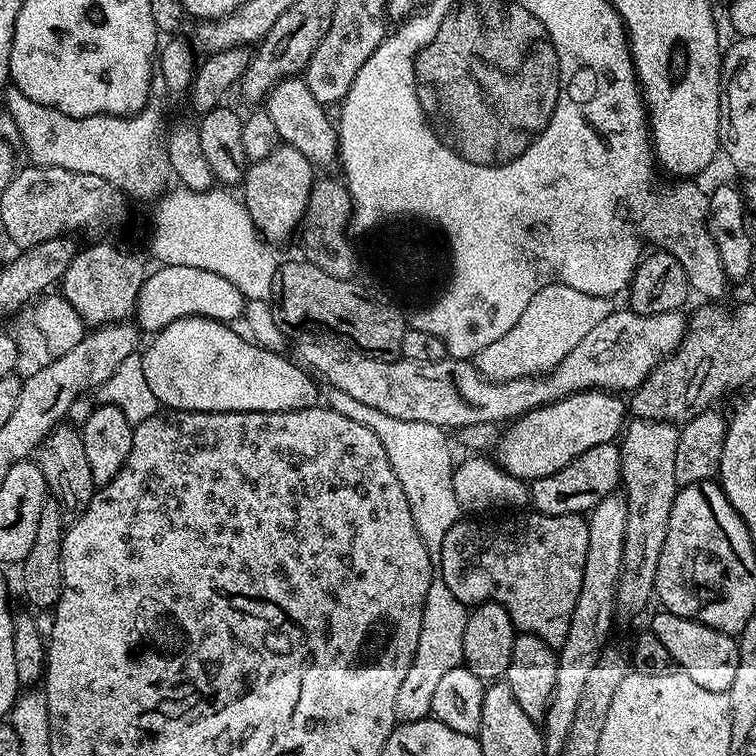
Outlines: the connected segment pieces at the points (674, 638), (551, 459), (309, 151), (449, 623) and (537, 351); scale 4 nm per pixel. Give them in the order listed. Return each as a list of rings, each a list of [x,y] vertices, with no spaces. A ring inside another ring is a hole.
[[[660,610],[657,613],[650,624],[650,631],[658,638],[662,638],[662,646],[666,646],[669,661],[679,671],[694,678],[698,686],[715,692],[731,693],[734,678],[738,678],[738,662],[740,661],[740,646],[737,637],[714,630],[696,620],[675,616],[673,612]]]
[[[576,392],[564,400],[544,404],[516,417],[499,437],[494,449],[495,463],[525,482],[562,470],[562,466],[574,462],[578,454],[586,454],[586,450],[599,444],[613,443],[621,435],[626,424],[626,404],[620,400],[623,399],[615,392]]]
[[[288,76],[279,80],[266,97],[266,111],[274,126],[278,126],[278,134],[283,143],[294,146],[294,150],[302,150],[313,166],[320,164],[336,164],[340,150],[338,128],[335,123],[328,121],[325,105],[310,94],[308,84],[300,76]]]
[[[433,578],[422,610],[422,634],[418,634],[418,650],[414,650],[410,670],[406,670],[406,679],[402,681],[398,698],[394,701],[399,723],[409,724],[432,716],[434,693],[441,678],[464,663],[462,634],[466,634],[468,614],[469,609],[461,600],[454,598],[450,586],[446,586],[444,580]]]
[[[547,284],[530,298],[526,310],[522,310],[522,318],[518,318],[498,342],[490,342],[486,350],[479,352],[474,363],[482,375],[491,380],[517,380],[523,376],[547,374],[613,310],[613,301],[607,296],[582,294],[582,290],[565,284]]]

